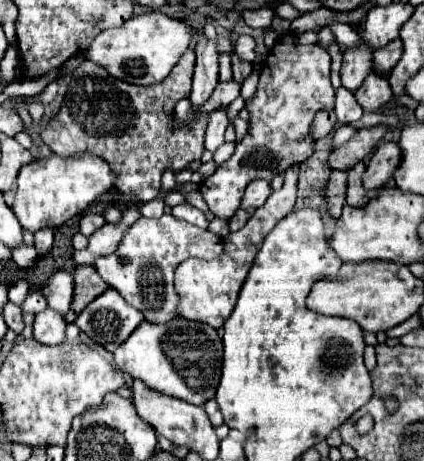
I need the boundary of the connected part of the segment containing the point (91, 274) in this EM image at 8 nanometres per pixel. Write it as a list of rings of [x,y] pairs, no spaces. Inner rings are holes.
[[[77,266],[73,276],[75,276],[75,296],[71,310],[65,316],[67,322],[73,322],[89,302],[93,302],[97,296],[101,296],[101,292],[107,290],[107,284],[101,280],[101,276],[93,266]]]

